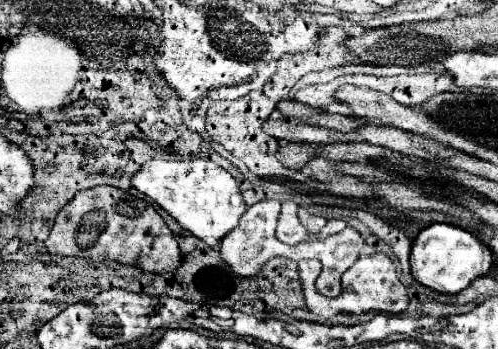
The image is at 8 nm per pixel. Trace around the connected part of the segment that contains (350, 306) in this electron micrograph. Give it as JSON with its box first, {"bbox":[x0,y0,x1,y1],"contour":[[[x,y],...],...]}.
{"bbox":[299,252,409,320],"contour":[[[377,252],[377,254],[371,254],[371,256],[361,256],[355,262],[355,266],[351,266],[343,274],[343,278],[341,278],[341,294],[337,298],[325,298],[325,296],[315,292],[315,280],[317,280],[317,276],[321,272],[319,260],[301,260],[299,270],[301,270],[303,292],[305,292],[305,298],[307,298],[307,308],[311,312],[315,312],[317,316],[321,316],[321,320],[329,320],[329,318],[333,318],[335,314],[341,314],[341,312],[361,314],[361,312],[375,310],[375,312],[387,312],[387,314],[401,314],[409,306],[407,290],[399,282],[395,264],[385,252]]]}

